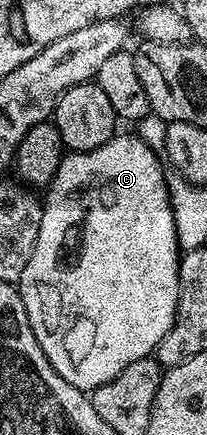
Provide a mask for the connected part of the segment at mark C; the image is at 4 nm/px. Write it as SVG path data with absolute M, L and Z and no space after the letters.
M117 133L109 141L105 141L105 145L92 151L72 151L64 154L61 165L57 165L57 173L51 179L49 190L46 192L47 203L45 199L41 207L43 216L39 222L33 257L29 257L29 265L25 265L25 273L21 273L17 284L19 296L27 310L29 325L33 329L33 337L37 337L37 345L41 345L41 353L45 353L49 365L62 379L69 381L69 385L84 393L90 393L96 387L113 381L113 377L117 377L121 369L133 365L133 361L148 358L163 340L165 333L169 333L175 320L179 304L181 248L175 232L175 218L171 212L171 196L167 193L165 174L163 175L163 169L155 155L156 152L135 133L131 135Z

